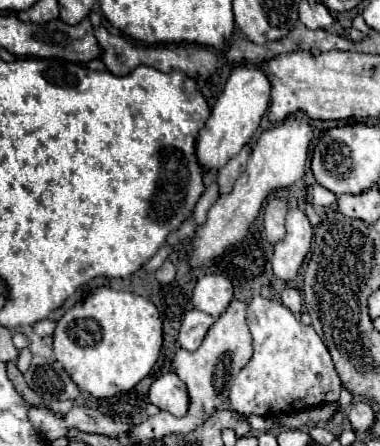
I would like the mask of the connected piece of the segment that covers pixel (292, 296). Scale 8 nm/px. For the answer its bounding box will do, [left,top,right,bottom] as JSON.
[281,287,303,313]

